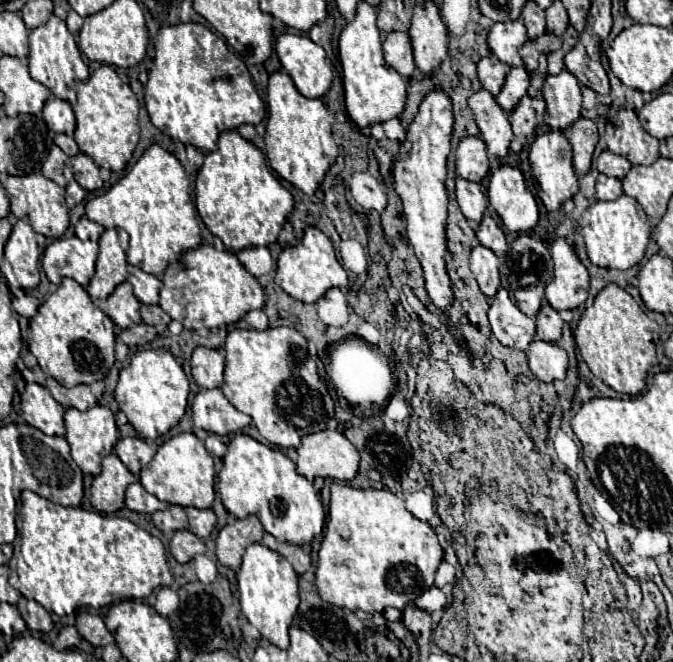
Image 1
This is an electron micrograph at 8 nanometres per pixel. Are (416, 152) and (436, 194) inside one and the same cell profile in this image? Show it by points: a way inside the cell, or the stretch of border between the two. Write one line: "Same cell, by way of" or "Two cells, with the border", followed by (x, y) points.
Same cell, by way of (422, 176)

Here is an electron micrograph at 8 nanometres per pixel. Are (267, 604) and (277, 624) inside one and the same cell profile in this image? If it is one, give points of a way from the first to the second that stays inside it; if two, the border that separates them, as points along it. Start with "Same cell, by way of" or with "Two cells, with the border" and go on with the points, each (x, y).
Same cell, by way of (272, 617)

